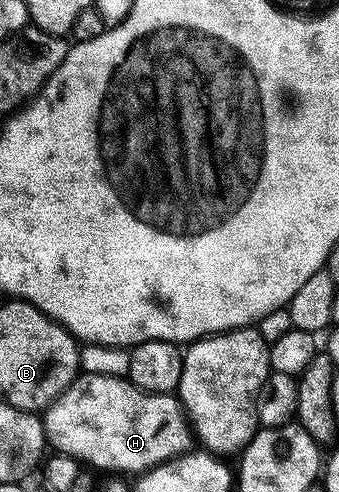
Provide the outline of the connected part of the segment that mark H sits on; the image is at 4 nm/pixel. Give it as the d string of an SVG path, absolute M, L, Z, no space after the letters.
M86 371L78 375L64 394L41 413L47 445L55 453L110 472L106 474L149 472L191 451L190 419L177 395L145 392L128 378L119 376Z

